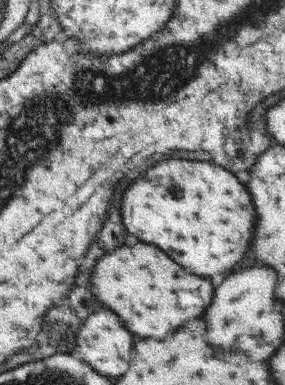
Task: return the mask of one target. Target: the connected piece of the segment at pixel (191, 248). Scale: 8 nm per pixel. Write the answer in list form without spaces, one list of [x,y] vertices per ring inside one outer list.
[[[160,161],[122,195],[126,229],[144,243],[158,245],[174,261],[192,267],[194,275],[228,273],[250,251],[256,229],[254,203],[248,189],[224,167],[206,161]]]

